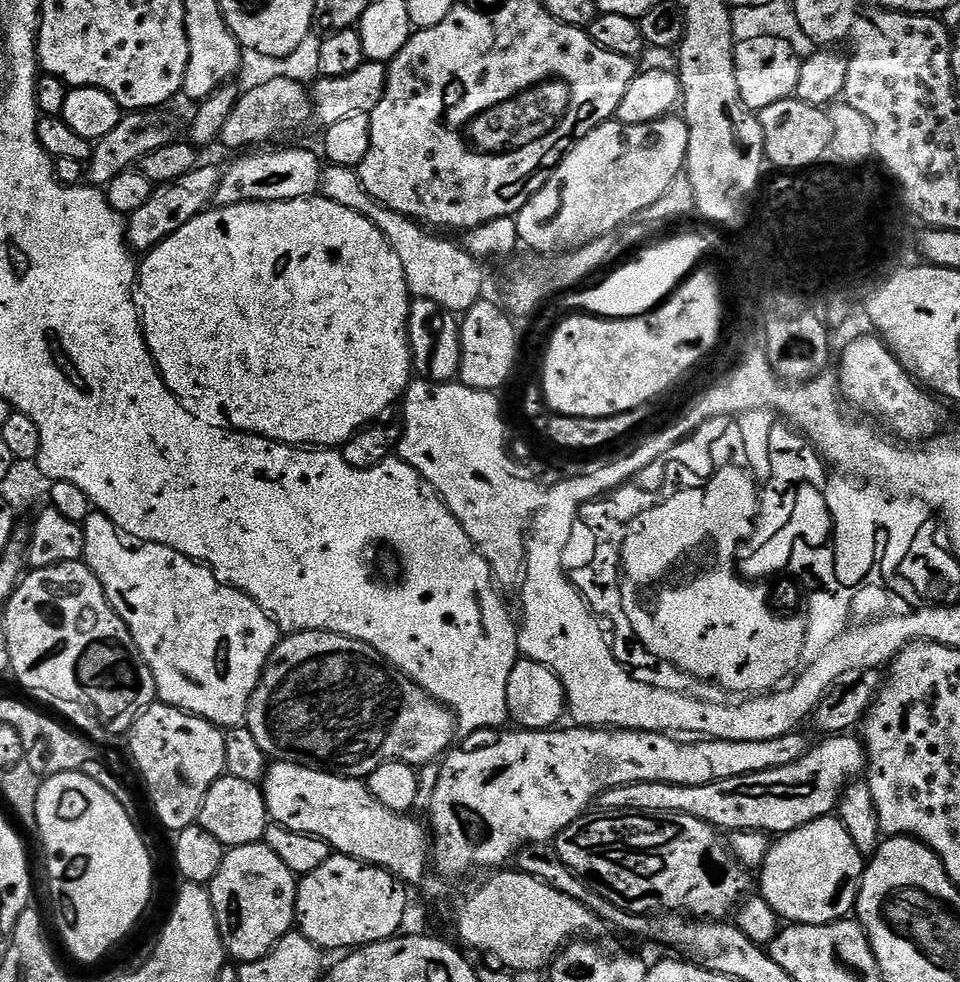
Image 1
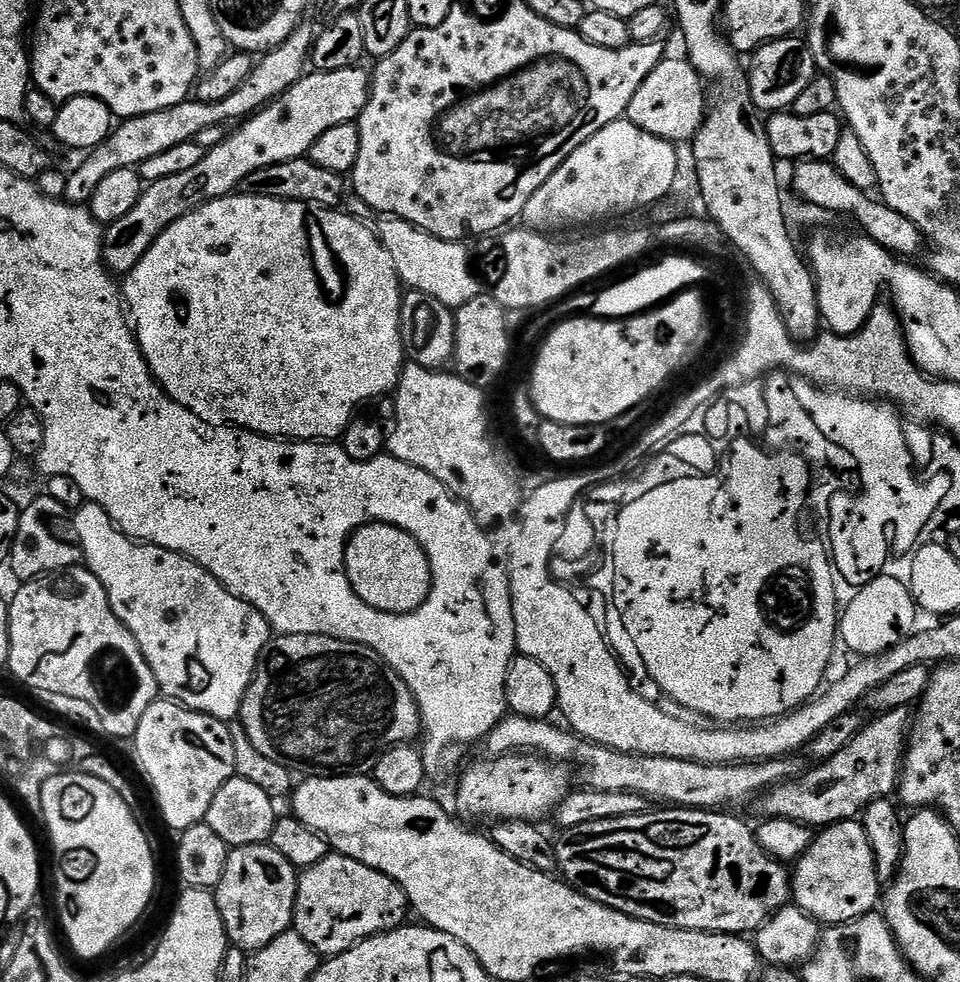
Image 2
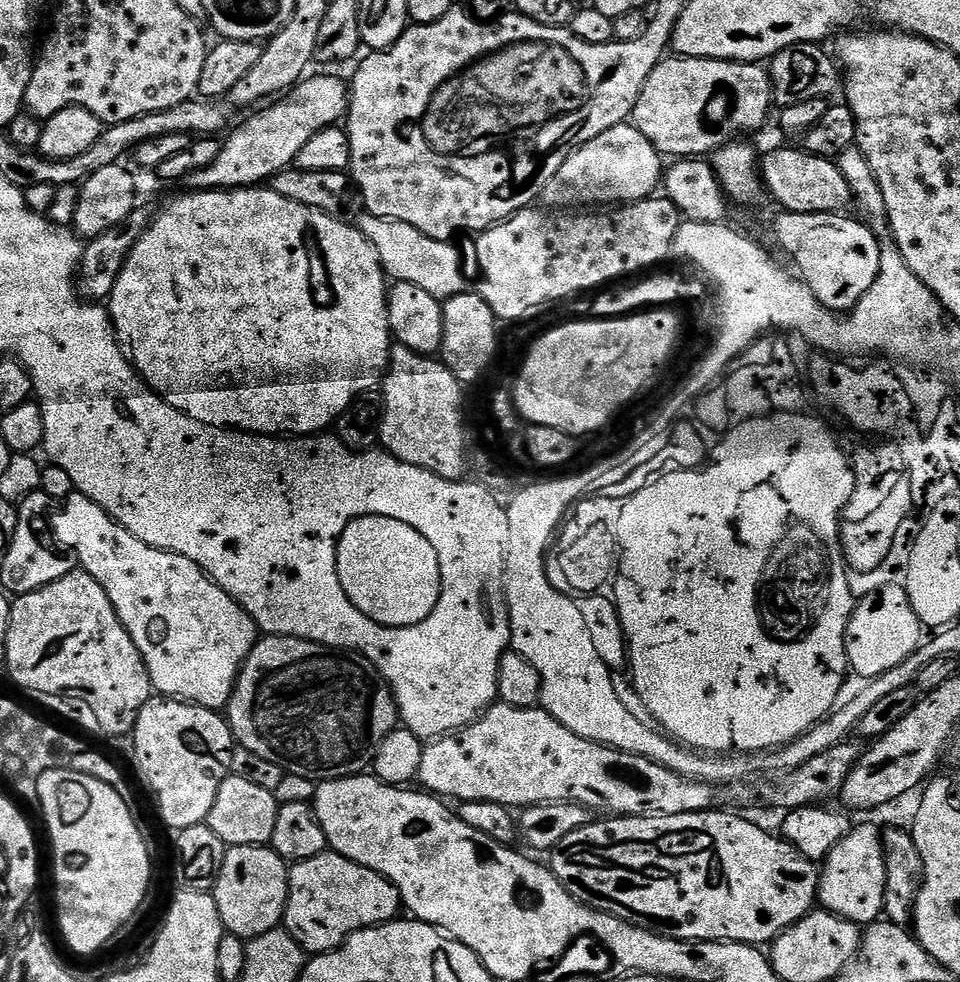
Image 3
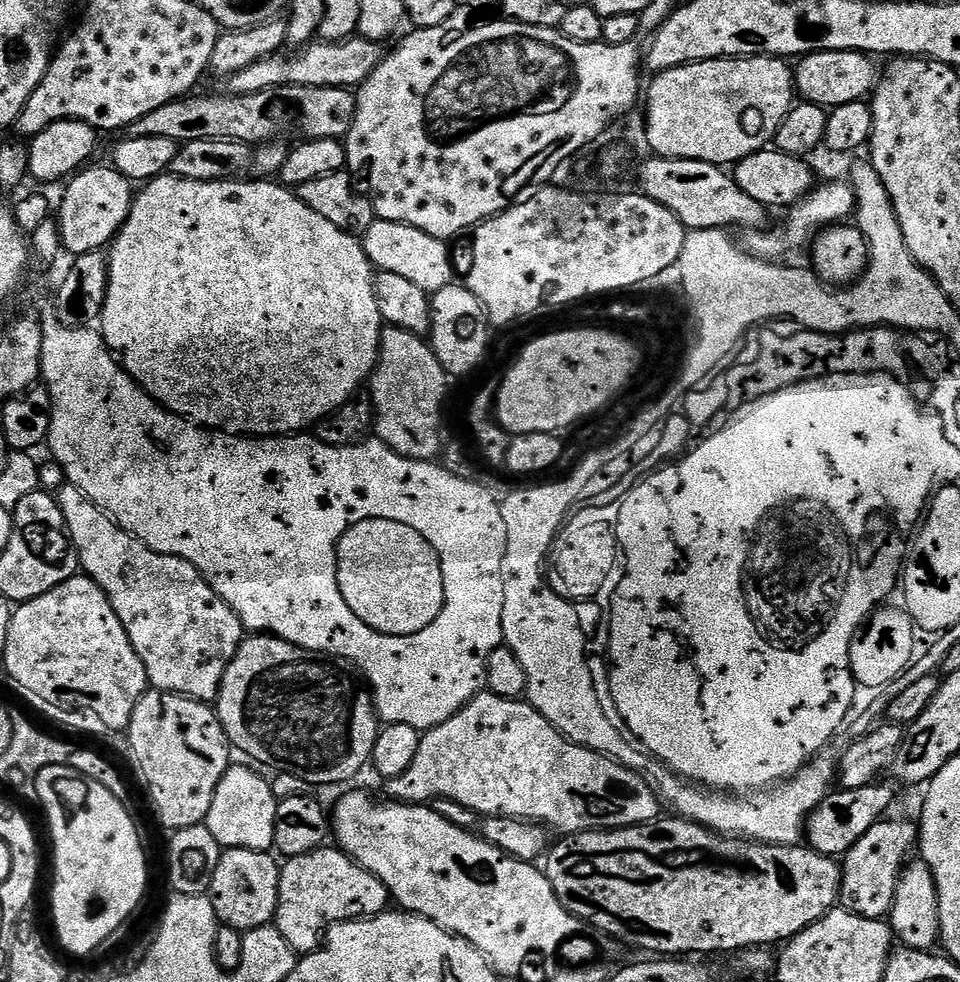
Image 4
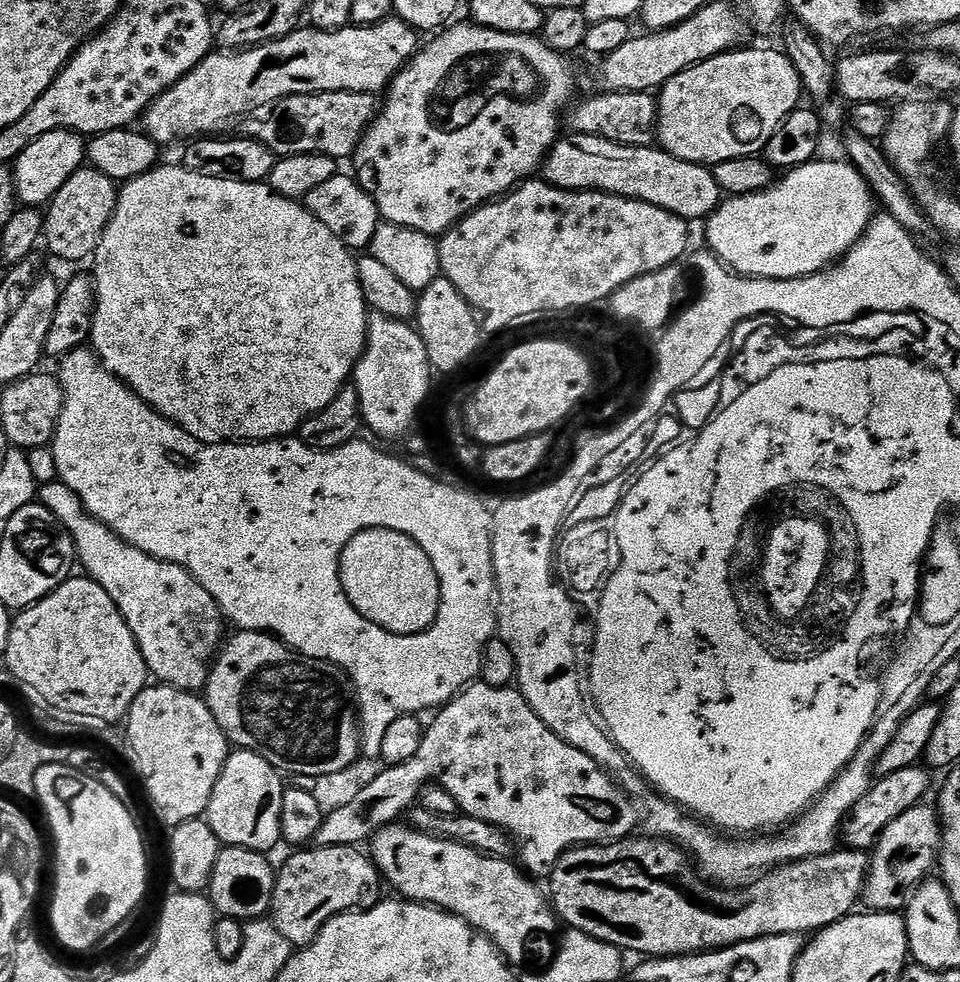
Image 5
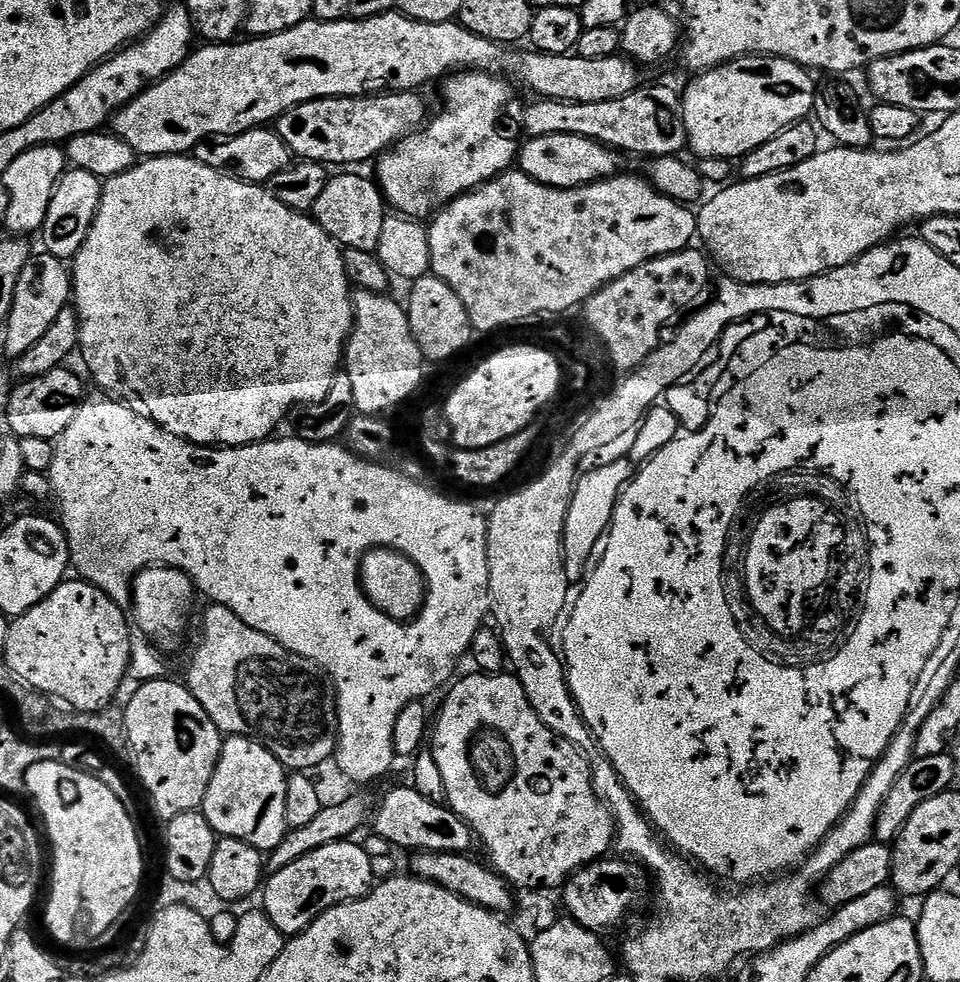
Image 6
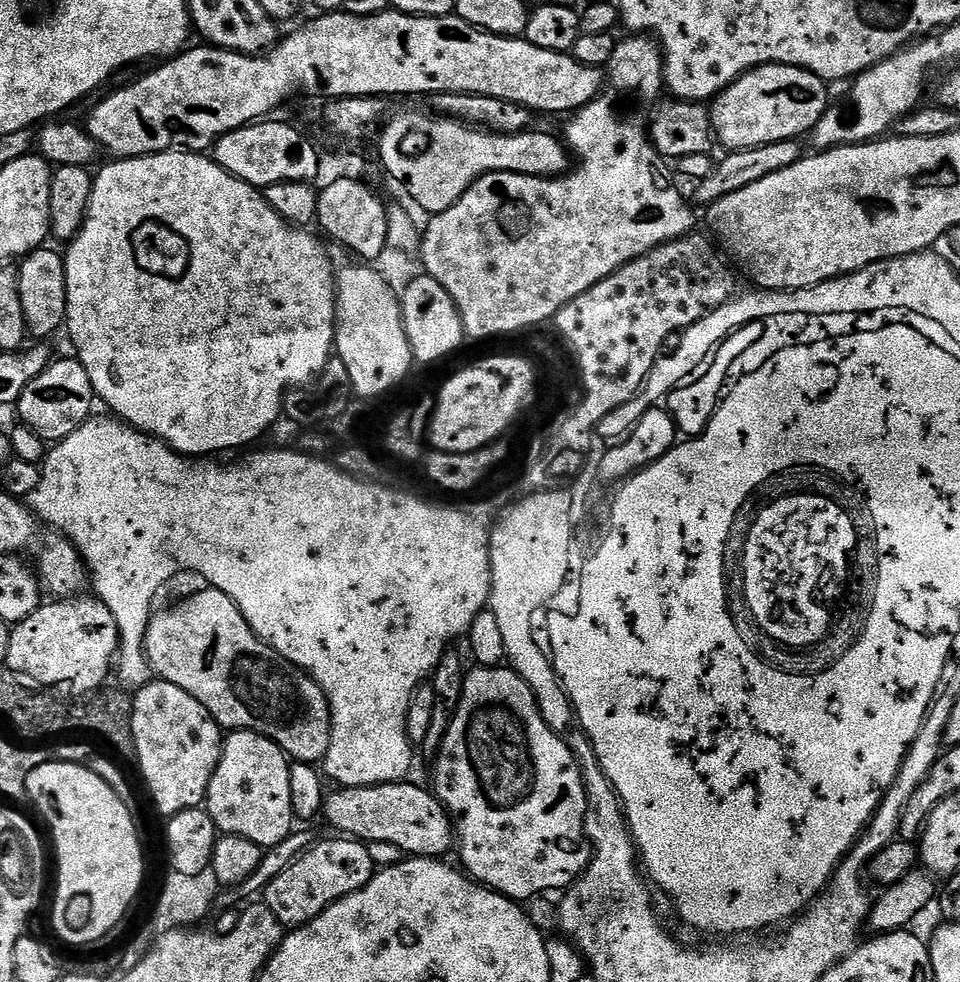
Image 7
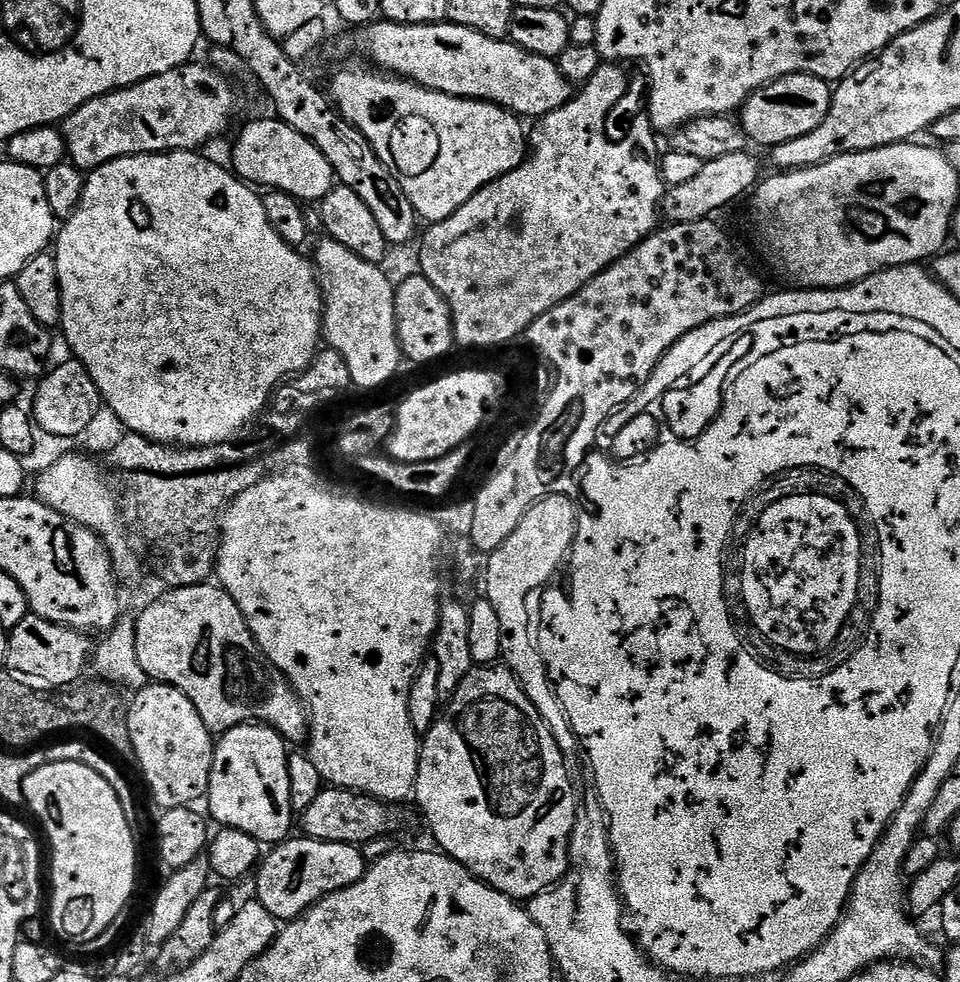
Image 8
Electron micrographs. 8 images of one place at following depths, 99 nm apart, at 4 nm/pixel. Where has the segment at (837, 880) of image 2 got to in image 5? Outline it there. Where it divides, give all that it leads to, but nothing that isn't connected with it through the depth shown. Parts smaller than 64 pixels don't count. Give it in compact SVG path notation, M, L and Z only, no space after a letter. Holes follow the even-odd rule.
M921 802L906 810L902 818L894 818L886 830L882 830L880 841L870 852L868 880L864 883L863 903L878 912L900 912L907 908L908 899L923 880L933 875L940 859L942 829L940 813L935 807L927 808Z

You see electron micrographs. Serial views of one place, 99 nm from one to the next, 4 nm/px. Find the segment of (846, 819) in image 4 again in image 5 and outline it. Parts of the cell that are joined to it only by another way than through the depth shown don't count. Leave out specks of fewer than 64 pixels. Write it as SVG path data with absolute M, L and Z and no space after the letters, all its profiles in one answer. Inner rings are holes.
M915 764L906 770L894 770L894 774L880 776L879 779L869 787L864 797L852 807L842 825L842 840L849 849L871 850L880 841L882 830L894 822L894 818L902 818L906 810L915 808L917 804L925 799L928 787L932 784L933 773L927 767Z

